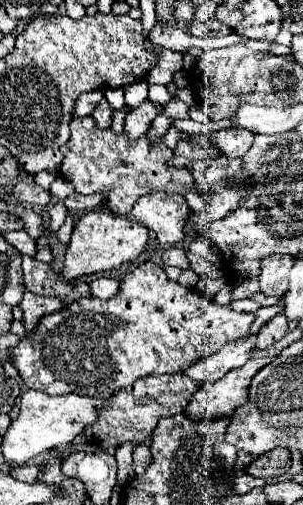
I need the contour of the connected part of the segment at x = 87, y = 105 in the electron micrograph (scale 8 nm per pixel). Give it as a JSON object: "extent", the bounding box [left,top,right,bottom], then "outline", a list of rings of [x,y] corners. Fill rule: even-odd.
{"extent":[74,91,104,117],"outline":[[[90,91],[90,93],[82,93],[74,105],[74,117],[86,117],[92,113],[94,105],[104,97],[102,91]]]}

